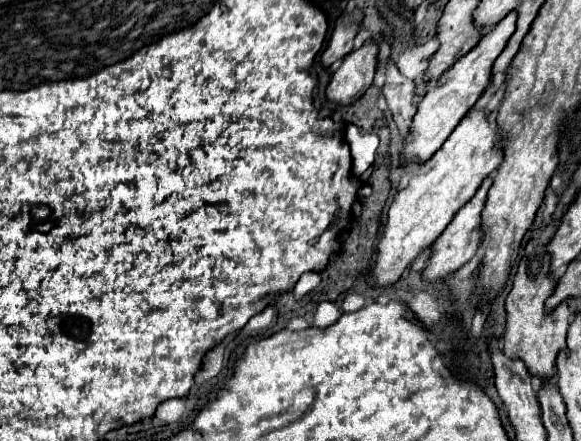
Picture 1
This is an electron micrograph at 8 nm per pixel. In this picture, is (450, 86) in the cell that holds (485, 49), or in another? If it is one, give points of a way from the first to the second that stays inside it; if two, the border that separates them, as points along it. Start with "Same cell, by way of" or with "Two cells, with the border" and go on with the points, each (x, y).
Same cell, by way of (481, 59), (469, 76)

